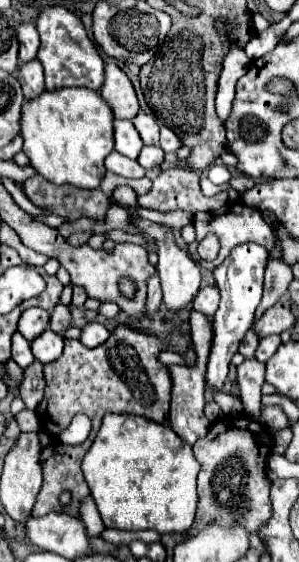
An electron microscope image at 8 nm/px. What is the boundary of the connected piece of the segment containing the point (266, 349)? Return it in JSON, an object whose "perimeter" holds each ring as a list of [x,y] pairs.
{"perimeter":[[[267,336],[267,338],[263,338],[259,342],[259,348],[255,352],[255,358],[259,362],[267,362],[275,354],[275,350],[279,348],[279,344],[281,344],[281,338],[279,336]]]}

